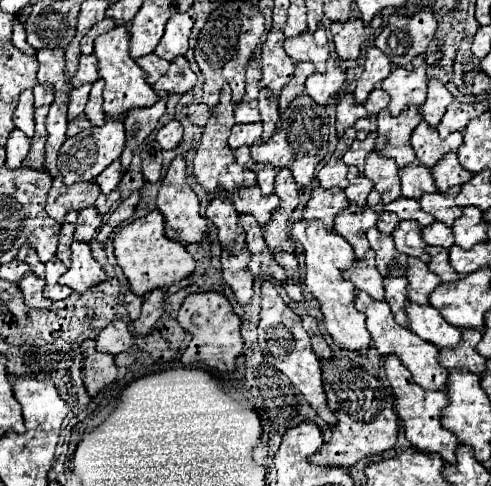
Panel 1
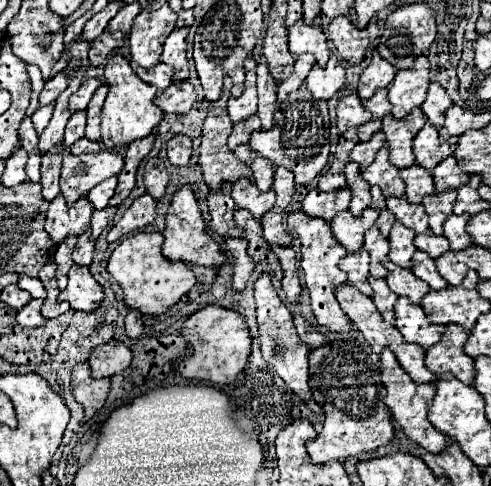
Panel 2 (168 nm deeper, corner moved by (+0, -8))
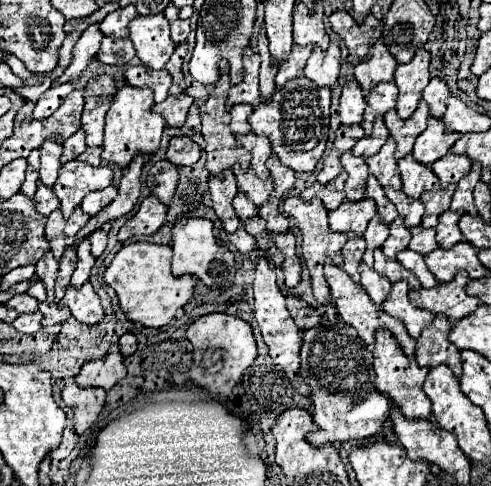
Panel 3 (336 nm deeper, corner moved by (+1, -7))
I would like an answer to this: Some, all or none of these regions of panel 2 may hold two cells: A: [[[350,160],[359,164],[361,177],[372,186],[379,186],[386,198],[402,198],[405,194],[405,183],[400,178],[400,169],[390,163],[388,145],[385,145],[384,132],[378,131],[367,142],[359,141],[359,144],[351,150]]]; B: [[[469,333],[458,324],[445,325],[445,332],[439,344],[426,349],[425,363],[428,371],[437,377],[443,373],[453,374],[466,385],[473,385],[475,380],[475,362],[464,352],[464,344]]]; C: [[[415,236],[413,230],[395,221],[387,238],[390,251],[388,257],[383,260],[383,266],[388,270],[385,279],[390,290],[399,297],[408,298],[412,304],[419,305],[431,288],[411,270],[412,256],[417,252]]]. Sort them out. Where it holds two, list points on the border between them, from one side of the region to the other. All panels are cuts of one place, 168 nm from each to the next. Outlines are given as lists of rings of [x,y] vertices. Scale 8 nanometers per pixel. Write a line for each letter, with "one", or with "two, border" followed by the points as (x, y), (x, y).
A: two, border (384, 144), (377, 151), (373, 160), (362, 170)
B: one
C: two, border (387, 257), (394, 263), (410, 269)

